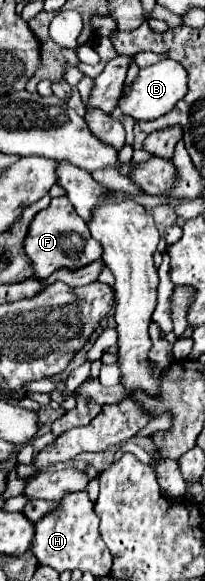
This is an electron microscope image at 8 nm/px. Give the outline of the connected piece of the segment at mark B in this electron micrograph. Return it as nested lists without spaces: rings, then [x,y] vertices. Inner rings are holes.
[[[161,59],[159,63],[139,71],[137,79],[129,87],[129,91],[121,95],[117,105],[121,113],[131,117],[133,121],[153,121],[169,113],[177,105],[177,101],[181,101],[185,95],[187,95],[187,71],[173,59]]]

